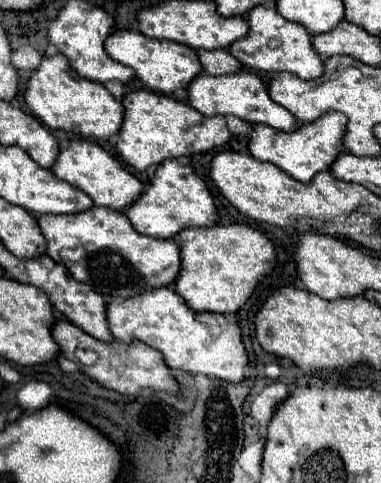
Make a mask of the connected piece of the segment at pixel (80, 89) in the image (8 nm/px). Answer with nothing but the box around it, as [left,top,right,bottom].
[25,54,123,140]

